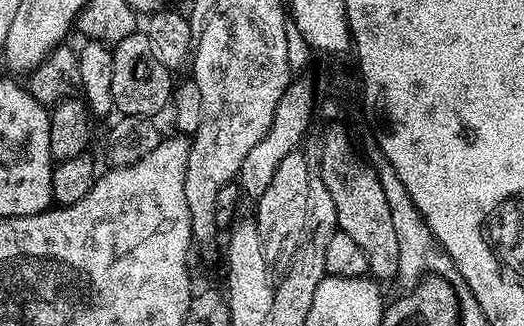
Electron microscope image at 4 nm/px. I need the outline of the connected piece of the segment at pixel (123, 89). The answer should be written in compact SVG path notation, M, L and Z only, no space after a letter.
M137 29L130 37L122 37L122 41L115 43L112 47L112 60L114 61L114 69L112 70L110 93L114 93L114 108L121 116L139 115L156 117L158 116L156 114L168 102L168 106L173 102L173 72L166 65L162 65L162 61L158 61L158 57L154 57L154 53L150 49L150 37L143 30Z

